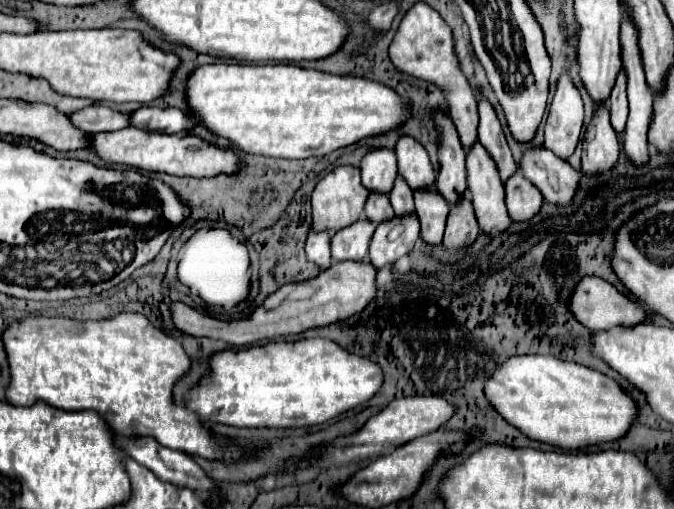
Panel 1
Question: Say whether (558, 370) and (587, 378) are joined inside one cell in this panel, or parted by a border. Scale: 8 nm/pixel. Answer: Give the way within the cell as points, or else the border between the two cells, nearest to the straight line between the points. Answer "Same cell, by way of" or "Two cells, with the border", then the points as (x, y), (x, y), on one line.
Same cell, by way of (586, 376)

